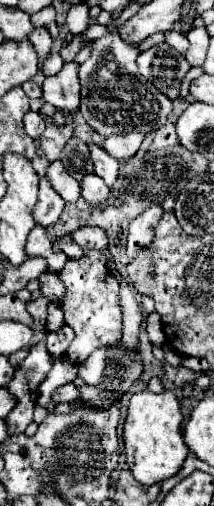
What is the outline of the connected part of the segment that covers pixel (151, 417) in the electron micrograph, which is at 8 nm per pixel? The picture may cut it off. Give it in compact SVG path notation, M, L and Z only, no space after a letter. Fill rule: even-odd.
M144 389L132 395L124 421L124 453L128 469L140 483L162 483L164 479L180 471L188 455L188 447L182 439L182 421L184 415L180 411L180 403L174 389L164 389L162 393L152 393Z

